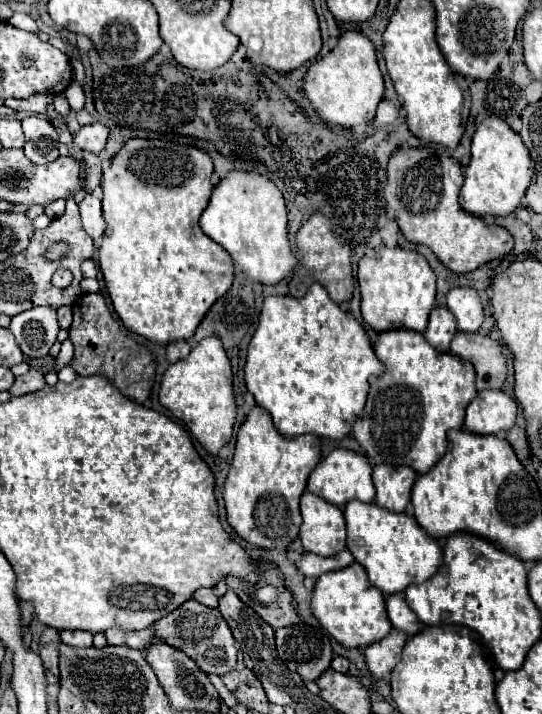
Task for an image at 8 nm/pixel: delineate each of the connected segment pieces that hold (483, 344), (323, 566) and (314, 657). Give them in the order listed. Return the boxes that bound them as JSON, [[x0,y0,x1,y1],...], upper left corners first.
[[450,334,506,390],[298,550,354,578],[276,624,332,680]]

